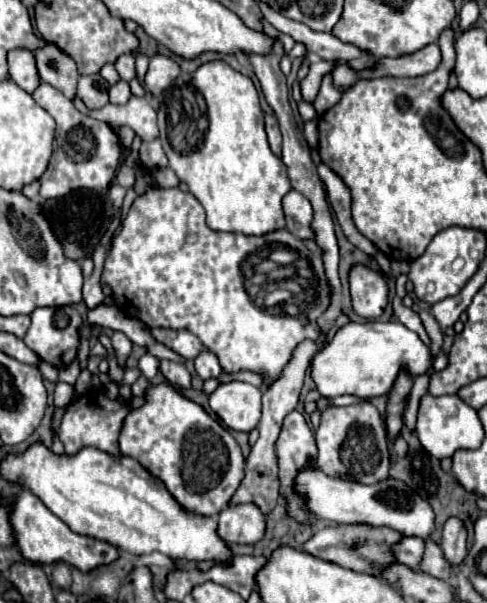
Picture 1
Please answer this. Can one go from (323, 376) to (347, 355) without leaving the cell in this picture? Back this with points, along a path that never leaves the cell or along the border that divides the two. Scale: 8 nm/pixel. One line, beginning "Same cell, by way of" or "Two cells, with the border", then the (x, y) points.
Same cell, by way of (338, 365)

